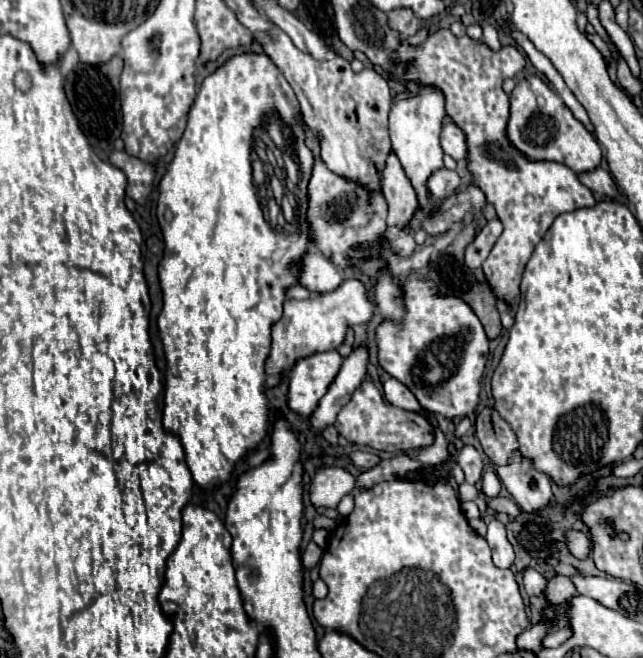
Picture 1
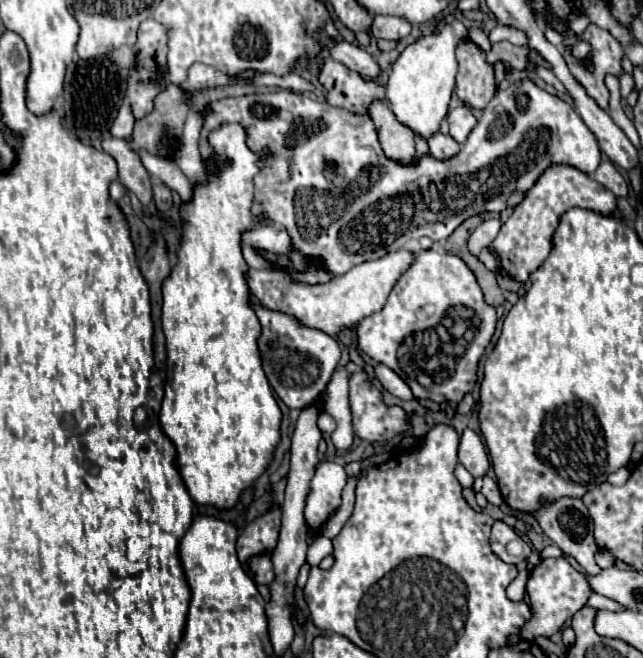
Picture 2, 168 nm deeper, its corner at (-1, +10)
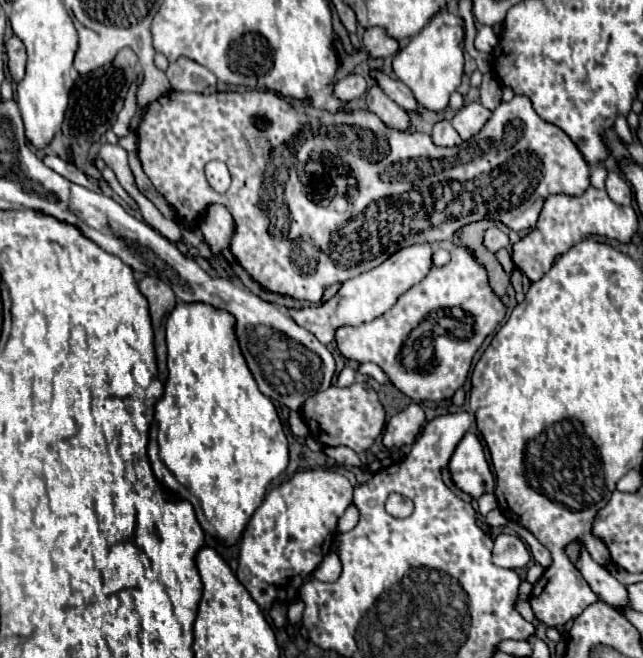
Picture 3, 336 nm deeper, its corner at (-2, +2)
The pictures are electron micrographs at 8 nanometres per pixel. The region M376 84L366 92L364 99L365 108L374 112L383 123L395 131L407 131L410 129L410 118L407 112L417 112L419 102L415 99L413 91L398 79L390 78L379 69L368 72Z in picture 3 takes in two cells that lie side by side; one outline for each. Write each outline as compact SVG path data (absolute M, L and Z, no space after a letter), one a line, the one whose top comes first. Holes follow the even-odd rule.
M373 69L368 72L369 76L374 79L377 85L383 89L385 94L396 104L404 108L407 112L417 112L419 102L415 99L413 91L406 84L398 79L390 78L386 73L379 69Z
M373 84L368 89L364 96L365 108L374 112L388 127L395 128L395 131L404 132L411 128L407 111L393 102L379 85Z

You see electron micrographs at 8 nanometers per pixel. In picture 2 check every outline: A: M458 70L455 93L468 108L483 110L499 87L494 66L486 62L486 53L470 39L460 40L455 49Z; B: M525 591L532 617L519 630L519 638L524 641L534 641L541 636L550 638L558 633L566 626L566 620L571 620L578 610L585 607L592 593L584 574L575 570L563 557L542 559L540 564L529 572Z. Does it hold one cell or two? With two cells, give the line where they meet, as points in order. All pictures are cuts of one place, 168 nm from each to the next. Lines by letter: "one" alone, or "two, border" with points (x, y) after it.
A: one
B: one

